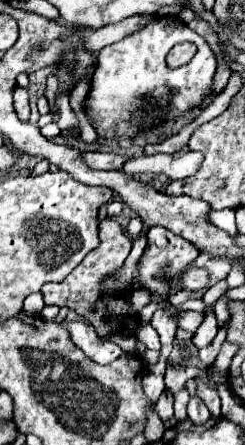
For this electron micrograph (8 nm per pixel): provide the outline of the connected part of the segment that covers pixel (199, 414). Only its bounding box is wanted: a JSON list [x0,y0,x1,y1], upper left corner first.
[190,396,211,425]

